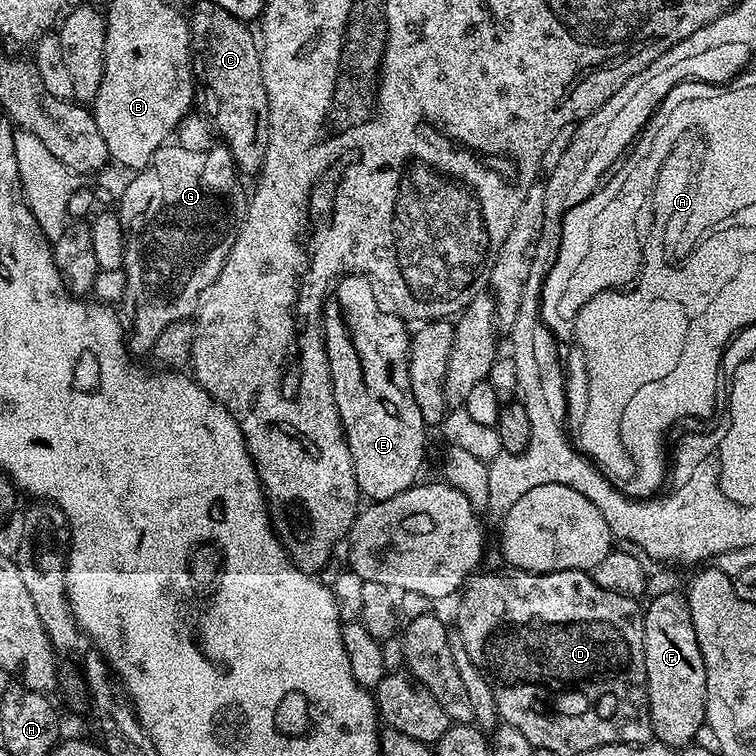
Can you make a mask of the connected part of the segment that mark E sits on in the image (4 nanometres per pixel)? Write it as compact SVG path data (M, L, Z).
M345 274L335 281L334 287L329 291L324 301L324 349L328 355L328 369L332 375L334 402L340 415L340 421L344 423L344 440L350 446L356 484L360 487L361 497L368 499L369 496L369 501L372 502L394 498L394 494L402 494L417 483L419 476L416 475L419 474L420 467L424 464L424 431L426 431L422 410L418 410L418 402L414 402L414 394L410 390L410 370L408 369L410 328L407 328L409 325L395 311L387 310L388 312L384 312L383 306L380 305L381 297L378 292L378 297L376 297L375 291L377 292L377 289L369 277L363 274Z

